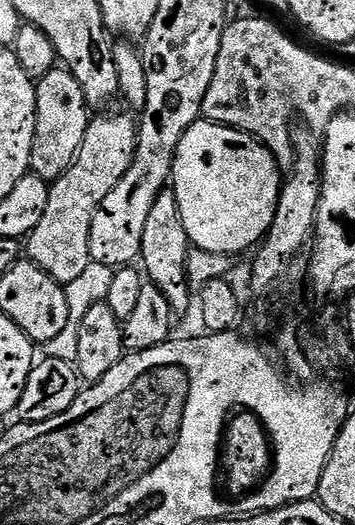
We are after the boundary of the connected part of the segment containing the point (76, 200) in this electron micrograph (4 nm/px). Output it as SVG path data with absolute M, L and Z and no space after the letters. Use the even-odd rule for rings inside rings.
M111 113L96 114L88 122L85 141L81 141L81 149L73 165L51 183L45 217L41 217L37 229L33 229L33 233L25 240L26 258L45 269L53 281L64 285L89 269L89 229L93 225L93 213L97 213L101 201L109 197L113 185L125 177L129 165L135 159L135 148L139 145L137 123L130 114L107 114Z

